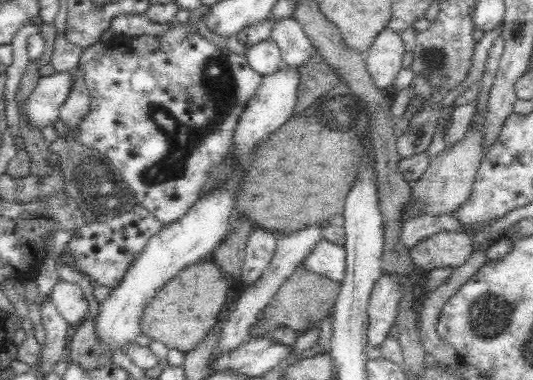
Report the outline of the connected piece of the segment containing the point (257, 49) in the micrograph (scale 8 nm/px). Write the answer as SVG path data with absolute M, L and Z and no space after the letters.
M271 38L251 45L246 49L245 56L250 67L260 75L272 75L284 67L279 45Z

